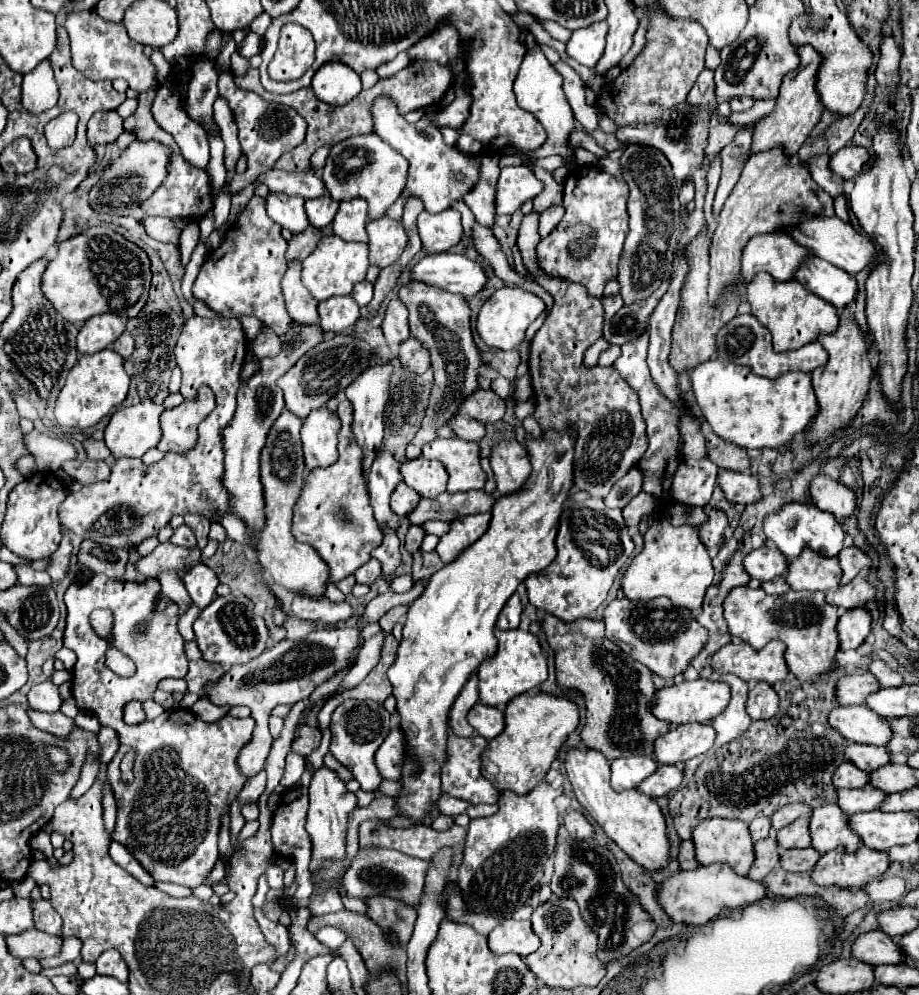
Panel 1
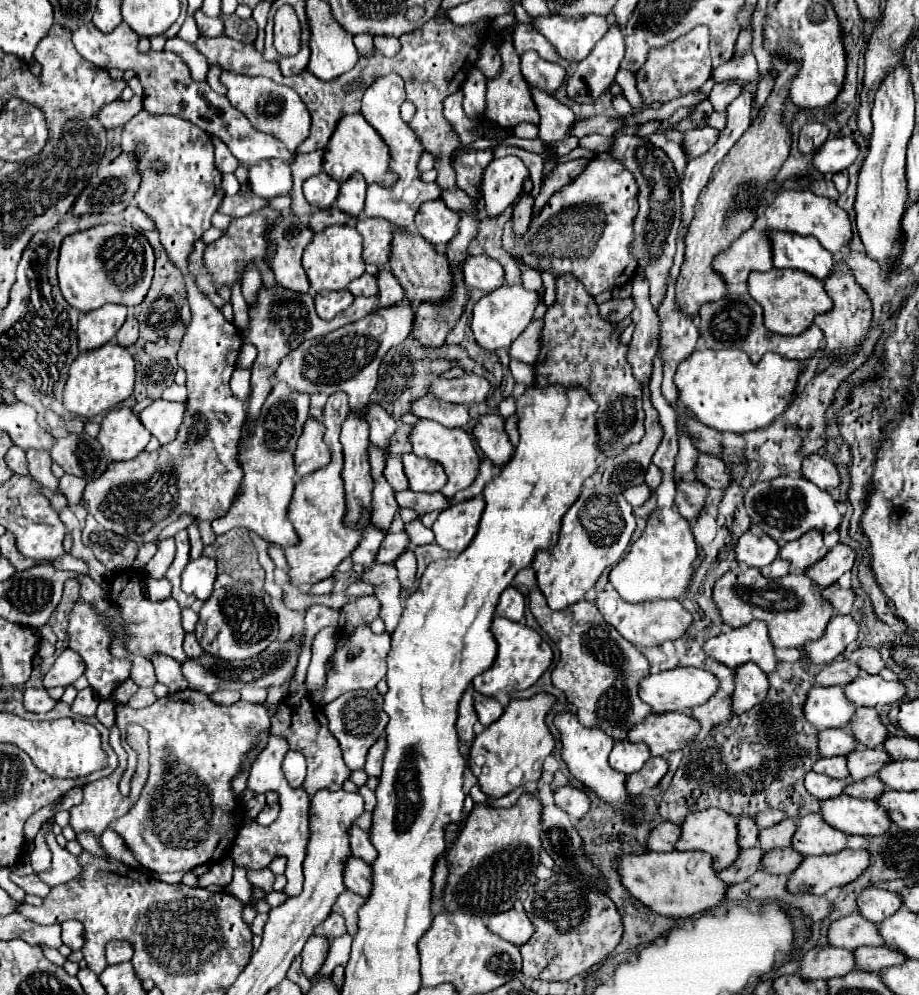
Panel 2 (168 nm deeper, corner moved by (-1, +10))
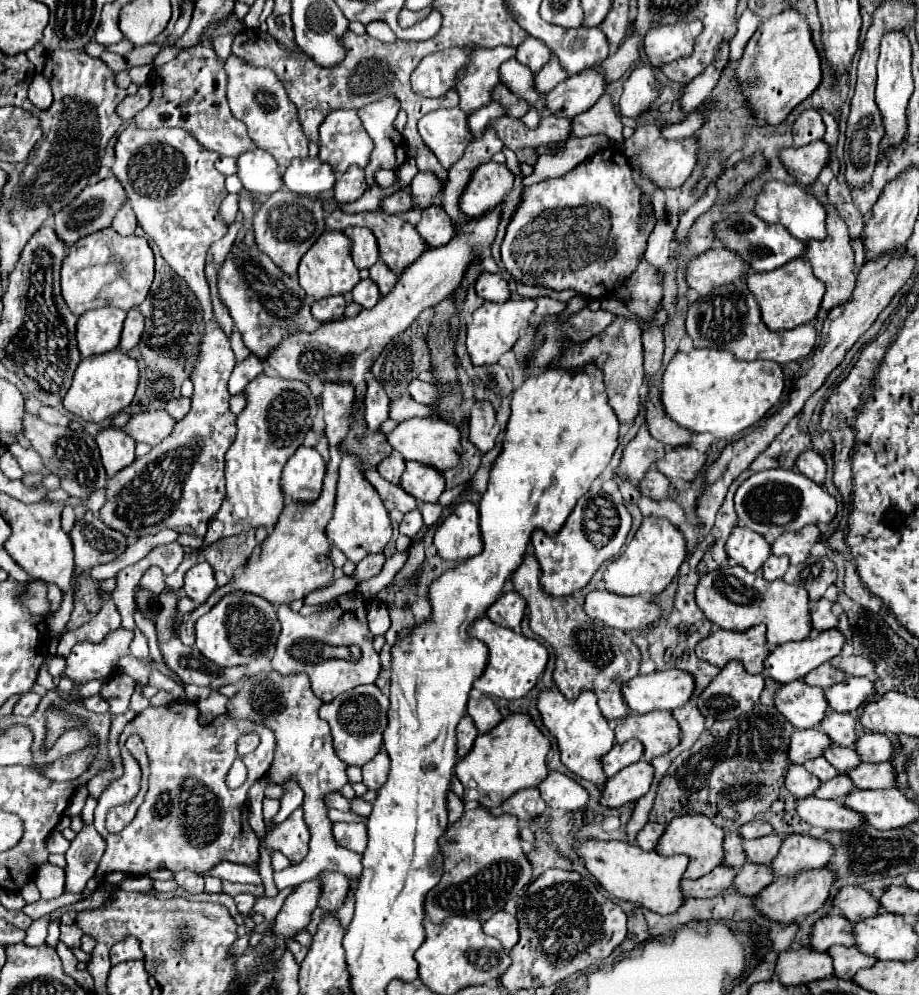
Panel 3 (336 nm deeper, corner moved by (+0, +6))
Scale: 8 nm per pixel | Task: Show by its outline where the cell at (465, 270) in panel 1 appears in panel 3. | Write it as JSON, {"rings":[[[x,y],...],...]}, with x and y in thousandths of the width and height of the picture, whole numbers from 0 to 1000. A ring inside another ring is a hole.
{"rings":[[[522,274],[520,282],[518,282],[518,294],[522,298],[527,298],[529,303],[538,303],[538,305],[546,305],[546,303],[553,303],[555,301],[555,286],[553,282],[542,276],[542,274]]]}

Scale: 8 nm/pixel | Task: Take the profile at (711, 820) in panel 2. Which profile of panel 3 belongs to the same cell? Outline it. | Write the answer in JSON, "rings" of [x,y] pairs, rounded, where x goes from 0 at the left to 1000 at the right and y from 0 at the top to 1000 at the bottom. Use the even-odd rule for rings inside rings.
{"rings":[[[742,819],[742,821],[736,821],[725,831],[720,843],[714,849],[714,855],[718,859],[738,859],[738,857],[749,859],[751,869],[746,873],[746,883],[760,883],[788,867],[786,849],[788,849],[788,835],[783,831],[779,831],[768,819]]]}

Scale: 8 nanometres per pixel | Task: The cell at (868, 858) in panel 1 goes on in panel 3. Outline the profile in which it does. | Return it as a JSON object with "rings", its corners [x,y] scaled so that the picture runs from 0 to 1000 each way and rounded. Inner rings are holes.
{"rings":[[[899,871],[873,875],[873,877],[868,877],[868,881],[847,881],[840,889],[836,889],[834,893],[829,893],[825,897],[823,912],[831,922],[836,922],[840,926],[851,926],[851,928],[871,926],[897,910],[897,906],[903,899],[905,887],[910,883],[912,881],[908,881],[908,877],[903,877],[903,873],[899,873]]]}

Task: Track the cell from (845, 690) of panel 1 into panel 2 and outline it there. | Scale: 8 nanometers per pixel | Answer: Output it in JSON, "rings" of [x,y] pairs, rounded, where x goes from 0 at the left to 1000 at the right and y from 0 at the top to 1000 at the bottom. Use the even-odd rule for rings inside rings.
{"rings":[[[909,662],[900,670],[896,670],[887,678],[887,688],[904,690],[904,688],[922,688],[935,678],[935,670],[919,662]]]}

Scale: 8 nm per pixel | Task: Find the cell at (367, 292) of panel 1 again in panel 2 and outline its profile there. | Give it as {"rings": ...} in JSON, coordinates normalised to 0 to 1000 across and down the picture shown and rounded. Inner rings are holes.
{"rings":[[[395,274],[393,278],[388,278],[386,282],[380,284],[380,292],[382,292],[386,298],[391,298],[391,296],[395,296],[395,298],[406,298],[406,296],[410,294],[410,282],[408,282],[406,276]]]}

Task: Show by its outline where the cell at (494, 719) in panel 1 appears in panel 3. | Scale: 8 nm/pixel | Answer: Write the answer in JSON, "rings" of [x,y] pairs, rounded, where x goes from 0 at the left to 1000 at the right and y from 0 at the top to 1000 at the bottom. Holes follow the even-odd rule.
{"rings":[[[524,698],[522,703],[511,703],[509,705],[509,717],[516,723],[522,737],[529,737],[529,735],[538,733],[546,725],[546,719],[544,719],[542,711],[529,698]]]}

